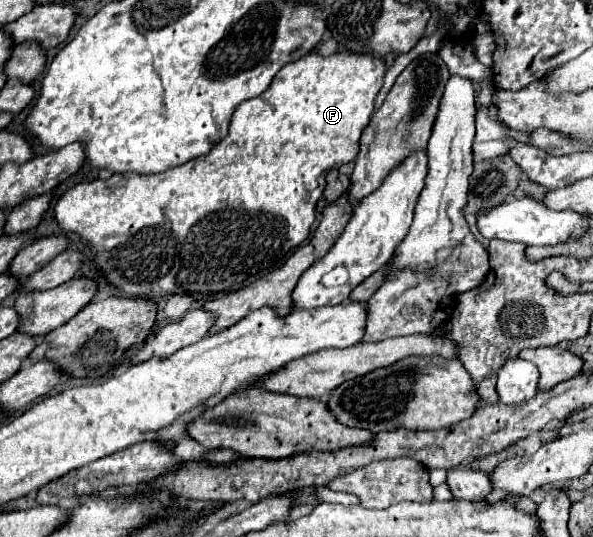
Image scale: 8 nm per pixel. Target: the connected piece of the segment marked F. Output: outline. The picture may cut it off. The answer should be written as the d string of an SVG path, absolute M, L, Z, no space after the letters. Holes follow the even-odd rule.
M311 53L307 57L301 57L293 63L287 63L281 67L281 71L271 81L269 89L263 91L255 99L247 99L237 105L235 119L229 123L229 133L225 139L221 139L219 145L215 145L207 155L195 157L189 163L183 163L179 167L167 169L165 173L157 175L139 175L139 173L117 173L111 175L107 181L95 179L87 183L79 183L71 189L67 189L55 203L55 219L59 227L65 233L75 233L91 251L97 271L101 271L109 285L117 287L121 295L127 297L149 297L155 289L161 289L163 293L185 293L191 295L197 303L209 301L211 297L221 297L235 289L235 285L245 285L257 277L263 277L267 271L273 271L275 267L283 265L283 259L289 257L289 253L299 247L303 241L307 241L311 233L311 225L315 223L315 203L323 195L325 189L325 171L333 169L335 165L341 167L343 163L349 163L355 159L359 151L359 137L363 129L367 127L371 113L373 113L373 101L377 91L383 85L383 75L387 71L387 65L383 59L375 59L371 55L355 55L355 53L335 53L329 57L321 57L317 53ZM193 231L193 251L187 251L187 241Z

